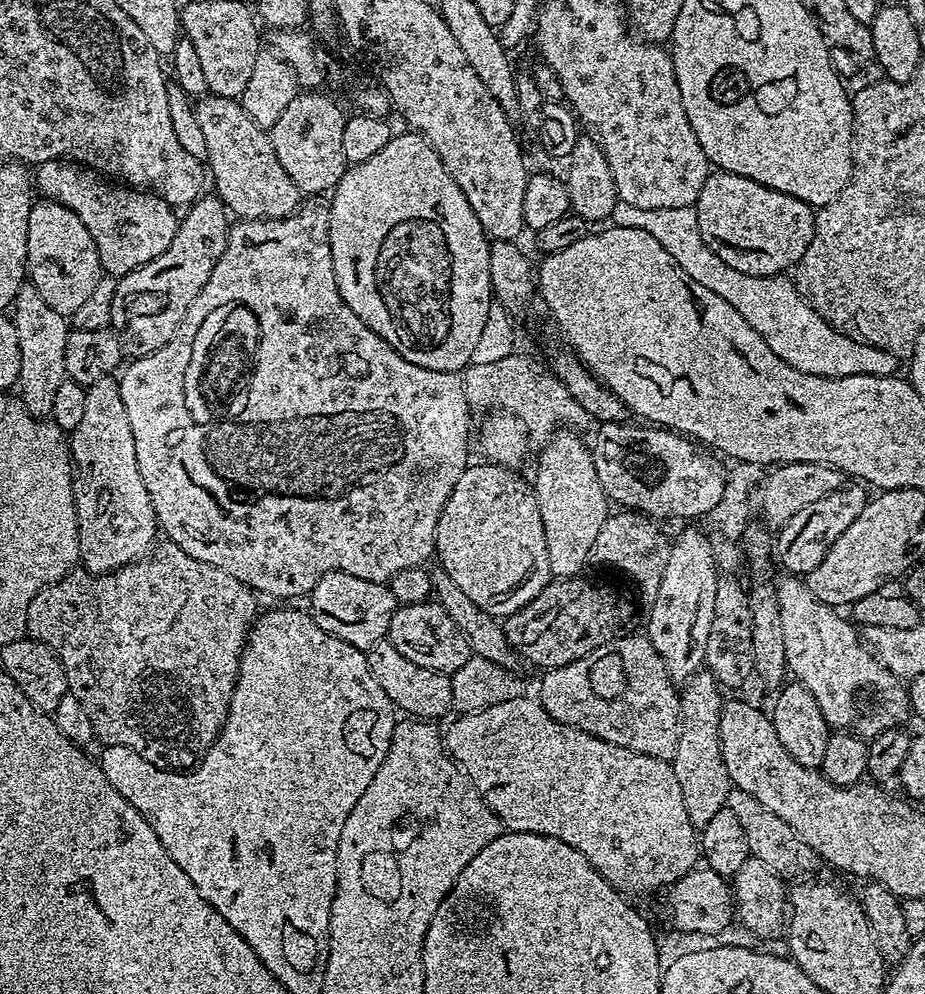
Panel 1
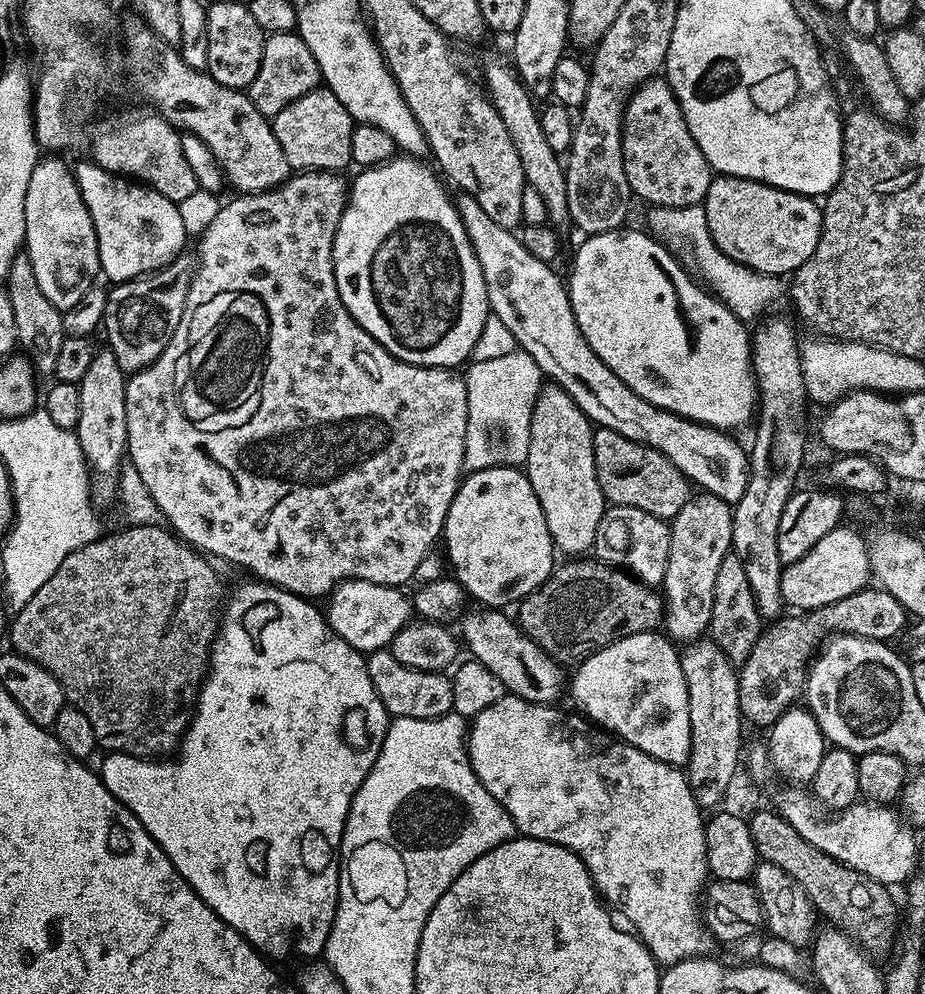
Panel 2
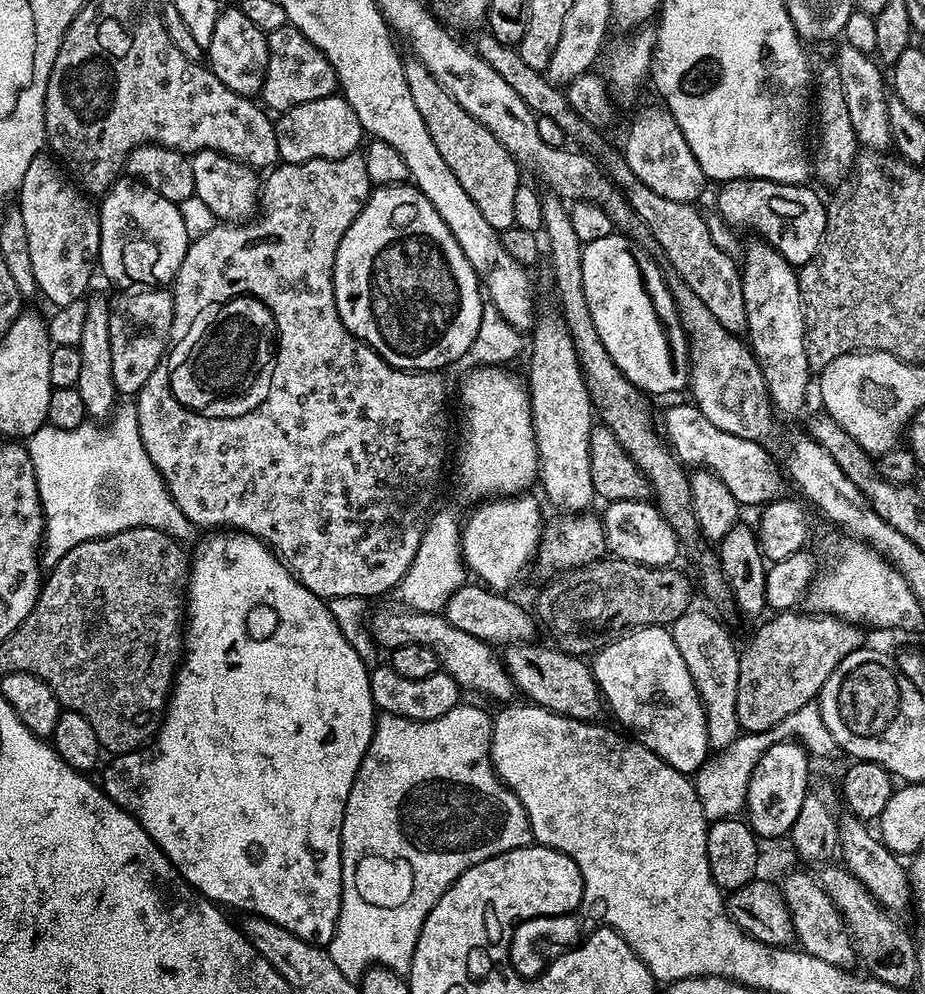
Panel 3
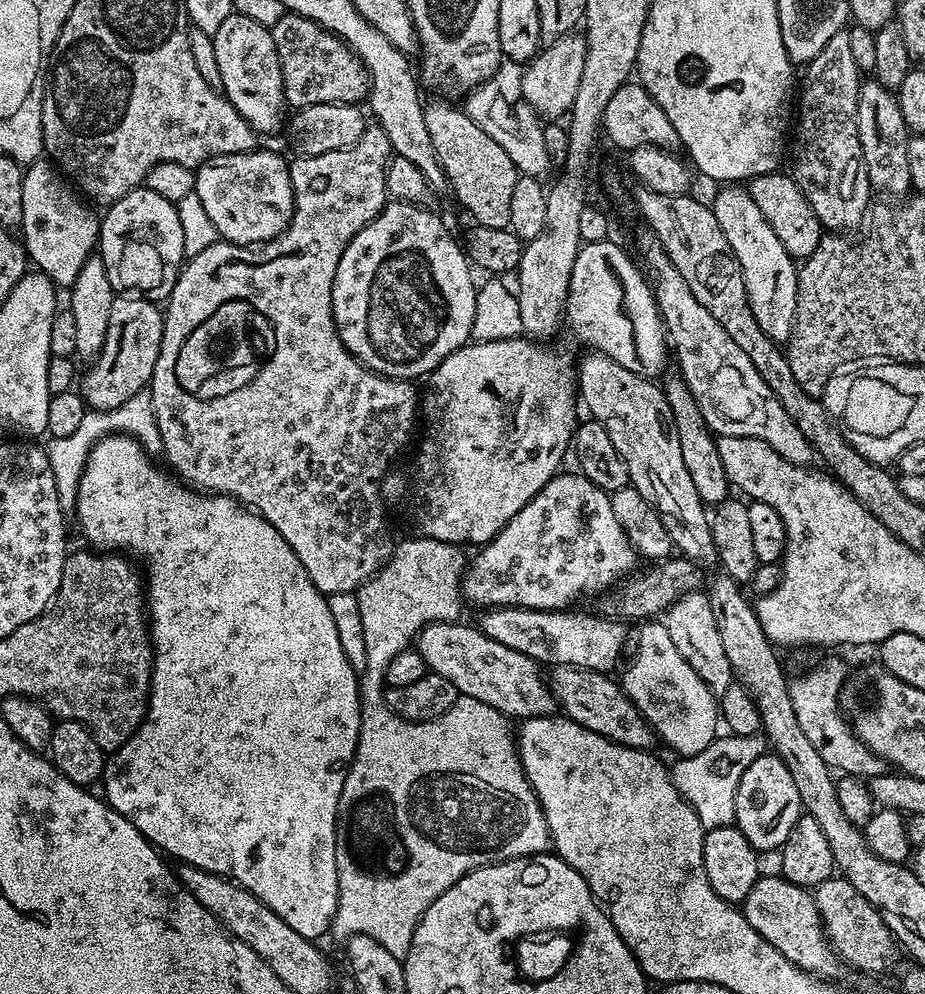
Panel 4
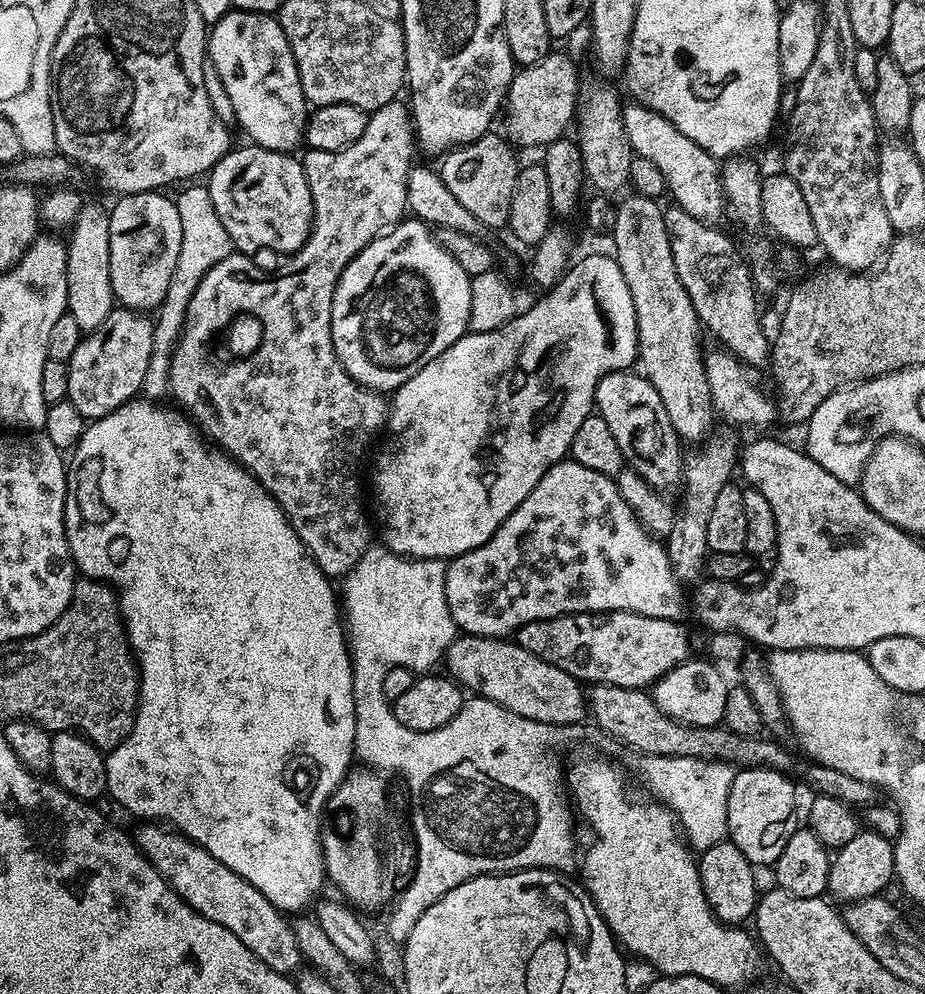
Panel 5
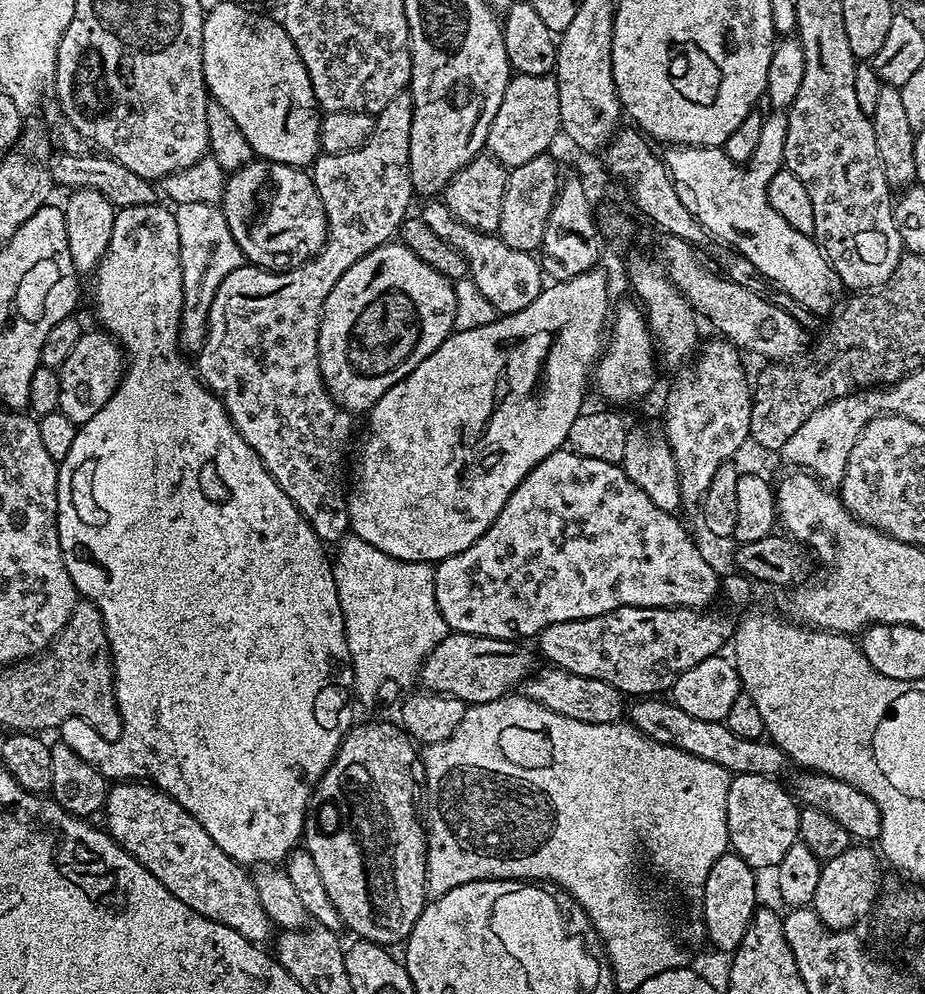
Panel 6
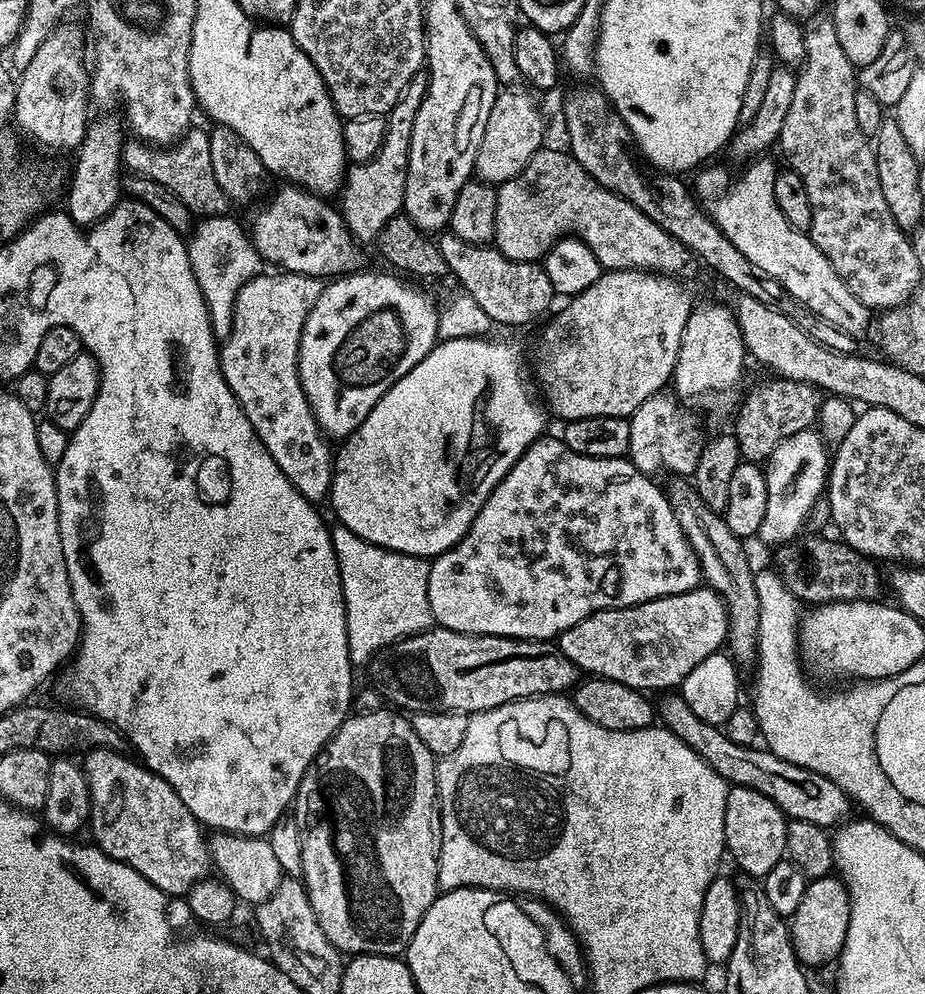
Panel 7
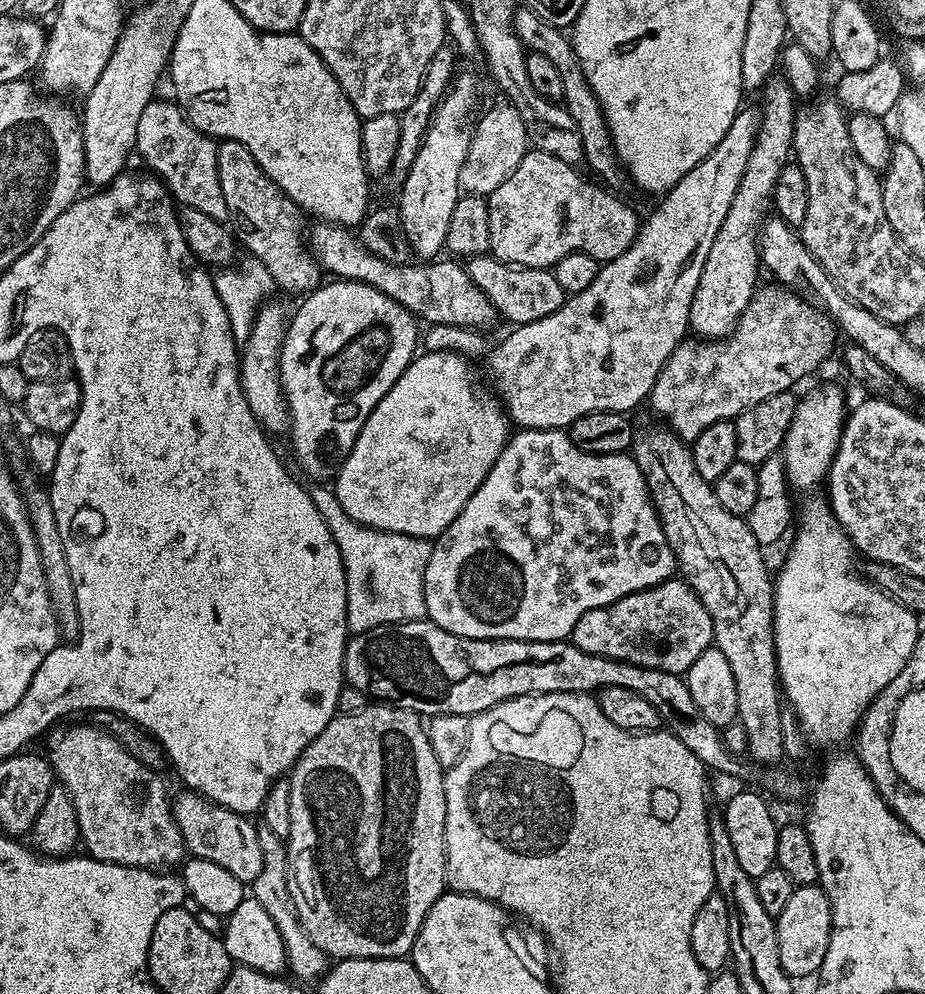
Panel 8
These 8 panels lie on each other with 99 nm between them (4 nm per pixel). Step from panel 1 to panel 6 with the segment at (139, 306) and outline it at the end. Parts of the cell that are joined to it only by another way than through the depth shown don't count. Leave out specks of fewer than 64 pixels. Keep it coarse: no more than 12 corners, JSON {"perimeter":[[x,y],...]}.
{"perimeter":[[81,331],[62,362],[58,406],[83,426],[110,402],[124,349]]}

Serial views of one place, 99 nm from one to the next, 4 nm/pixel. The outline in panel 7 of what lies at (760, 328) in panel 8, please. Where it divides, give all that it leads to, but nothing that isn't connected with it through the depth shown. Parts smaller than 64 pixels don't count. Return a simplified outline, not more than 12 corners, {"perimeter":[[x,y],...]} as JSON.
{"perimeter":[[655,392],[628,420],[632,465],[691,477],[696,428],[675,395]]}

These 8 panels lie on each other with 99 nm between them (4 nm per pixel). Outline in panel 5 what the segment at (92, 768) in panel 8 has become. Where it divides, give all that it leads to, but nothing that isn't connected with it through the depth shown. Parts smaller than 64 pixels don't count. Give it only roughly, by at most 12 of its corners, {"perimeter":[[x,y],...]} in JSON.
{"perimeter":[[144,822],[136,847],[194,911],[292,974],[289,917],[214,854]]}

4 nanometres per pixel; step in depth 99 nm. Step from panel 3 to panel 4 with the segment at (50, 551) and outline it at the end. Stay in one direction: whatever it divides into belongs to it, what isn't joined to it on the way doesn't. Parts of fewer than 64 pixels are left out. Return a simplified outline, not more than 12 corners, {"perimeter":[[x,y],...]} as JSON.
{"perimeter":[[151,391],[109,412],[89,410],[78,430],[47,441],[58,498],[76,507],[90,450],[103,436],[131,434],[160,448]]}

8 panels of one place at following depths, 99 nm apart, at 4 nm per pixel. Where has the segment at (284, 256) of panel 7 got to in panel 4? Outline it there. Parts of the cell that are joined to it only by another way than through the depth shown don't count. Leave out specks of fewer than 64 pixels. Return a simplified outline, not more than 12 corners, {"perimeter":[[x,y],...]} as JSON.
{"perimeter":[[276,152],[210,158],[195,169],[217,237],[281,236],[294,206]]}

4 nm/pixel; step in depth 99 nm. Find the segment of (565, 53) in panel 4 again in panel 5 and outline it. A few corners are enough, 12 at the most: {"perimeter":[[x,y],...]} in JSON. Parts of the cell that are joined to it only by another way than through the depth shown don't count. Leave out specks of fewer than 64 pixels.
{"perimeter":[[559,50],[513,75],[513,145],[561,139],[578,103],[576,64]]}

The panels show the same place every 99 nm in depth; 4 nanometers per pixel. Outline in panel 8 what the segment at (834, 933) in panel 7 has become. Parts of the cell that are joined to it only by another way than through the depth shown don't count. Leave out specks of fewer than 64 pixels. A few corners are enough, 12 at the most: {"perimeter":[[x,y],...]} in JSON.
{"perimeter":[[819,883],[796,886],[774,919],[793,978],[826,958],[832,907]]}

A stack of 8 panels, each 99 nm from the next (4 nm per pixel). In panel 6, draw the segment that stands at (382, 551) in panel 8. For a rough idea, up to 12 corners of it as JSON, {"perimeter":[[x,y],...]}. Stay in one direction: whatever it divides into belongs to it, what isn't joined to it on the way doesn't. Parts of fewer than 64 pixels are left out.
{"perimeter":[[339,541],[332,573],[355,699],[404,644],[450,635],[435,567]]}

